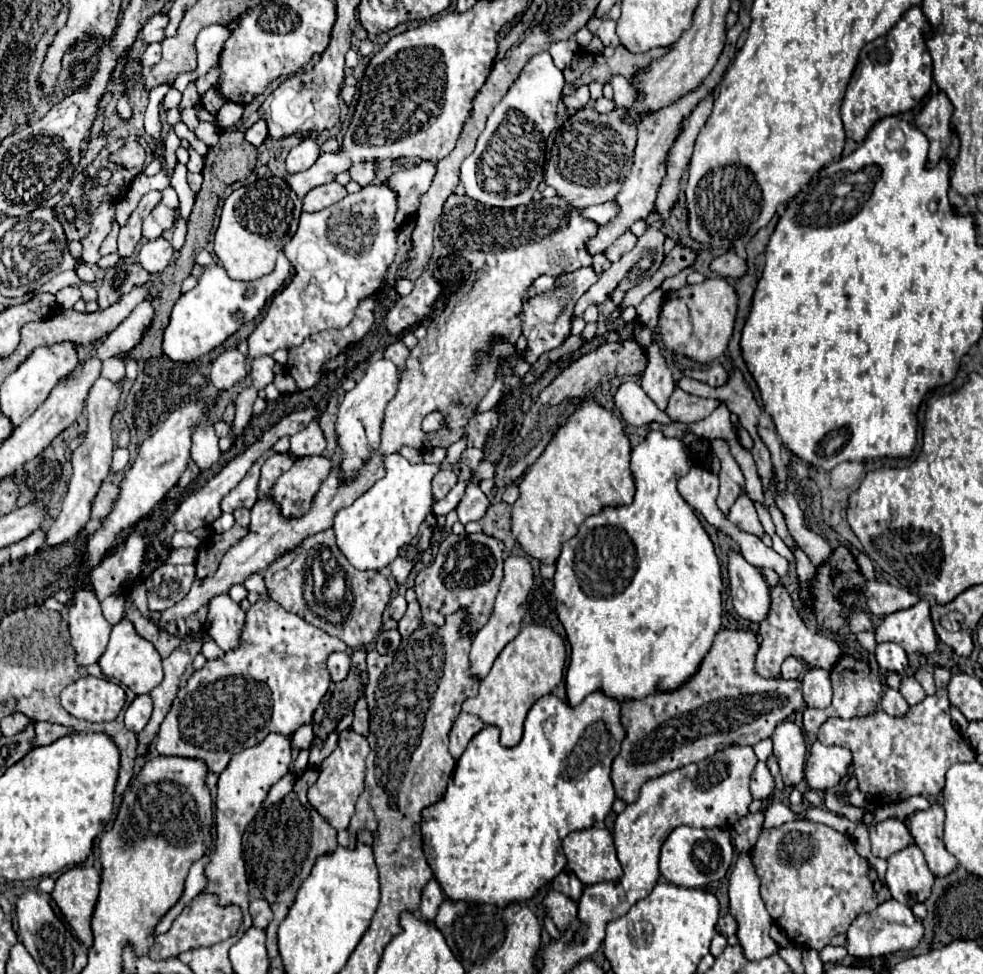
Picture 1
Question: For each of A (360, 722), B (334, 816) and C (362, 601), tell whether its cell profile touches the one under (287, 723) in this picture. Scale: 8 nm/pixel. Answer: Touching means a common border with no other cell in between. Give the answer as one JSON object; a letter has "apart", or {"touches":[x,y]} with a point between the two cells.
{"A":"apart","B":"apart","C":{"touches":[307,621]}}

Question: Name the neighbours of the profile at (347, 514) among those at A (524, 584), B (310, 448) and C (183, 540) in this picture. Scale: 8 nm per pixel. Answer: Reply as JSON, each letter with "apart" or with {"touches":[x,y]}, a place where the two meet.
{"A":"apart","B":"apart","C":"apart"}

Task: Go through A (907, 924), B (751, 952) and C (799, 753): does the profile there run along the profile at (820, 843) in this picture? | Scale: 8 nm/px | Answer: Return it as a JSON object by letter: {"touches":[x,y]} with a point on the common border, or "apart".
{"A":{"touches":[866,912]},"B":{"touches":[759,888]},"C":"apart"}

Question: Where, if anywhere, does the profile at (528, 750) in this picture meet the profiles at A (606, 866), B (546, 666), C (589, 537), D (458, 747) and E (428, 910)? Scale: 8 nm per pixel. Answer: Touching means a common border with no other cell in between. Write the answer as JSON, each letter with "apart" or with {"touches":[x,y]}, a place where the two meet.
{"A":{"touches":[567,835]},"B":{"touches":[522,726]},"C":{"touches":[590,694]},"D":{"touches":[469,741]},"E":{"touches":[439,886]}}

